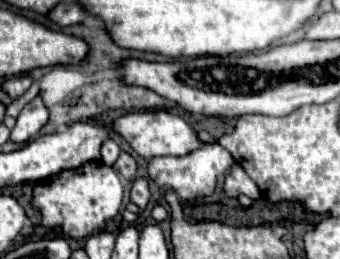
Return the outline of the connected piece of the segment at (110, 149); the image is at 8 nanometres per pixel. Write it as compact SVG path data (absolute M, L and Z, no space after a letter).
M107 140L101 148L101 162L107 166L113 166L115 160L119 158L119 154L121 154L121 148L113 140Z

